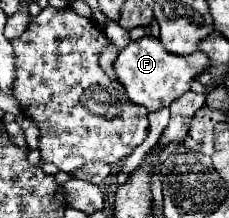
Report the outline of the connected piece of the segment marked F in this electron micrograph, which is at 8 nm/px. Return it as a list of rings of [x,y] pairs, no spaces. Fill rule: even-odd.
[[[144,36],[140,40],[132,40],[116,58],[114,72],[118,80],[124,84],[128,98],[134,104],[146,106],[150,112],[162,106],[170,106],[172,100],[188,92],[188,84],[210,64],[204,52],[192,52],[188,56],[172,56],[172,52],[164,52],[160,38]]]

